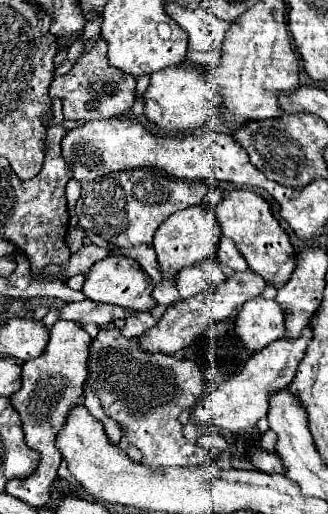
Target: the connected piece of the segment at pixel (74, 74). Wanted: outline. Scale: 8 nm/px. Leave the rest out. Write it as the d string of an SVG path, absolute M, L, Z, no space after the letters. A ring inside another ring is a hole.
M100 38L94 42L94 46L88 52L84 52L72 64L68 74L54 76L50 84L50 98L60 98L64 118L76 120L76 122L130 116L130 110L136 98L136 78L110 66L108 54L106 54L106 40Z

